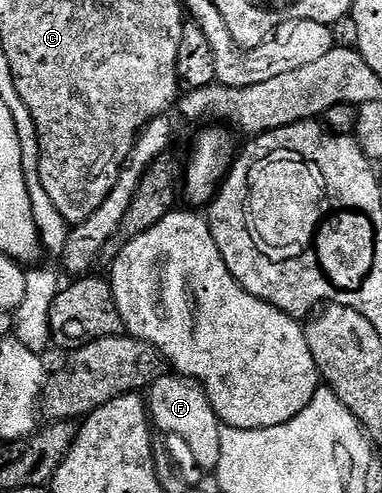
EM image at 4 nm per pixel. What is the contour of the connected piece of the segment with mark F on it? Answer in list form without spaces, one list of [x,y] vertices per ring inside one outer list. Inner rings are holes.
[[[167,372],[162,378],[156,378],[147,391],[147,409],[152,425],[165,434],[178,434],[185,441],[189,454],[197,466],[209,472],[216,471],[219,464],[219,448],[223,423],[217,418],[215,408],[207,400],[205,389],[200,382],[191,378],[182,378],[176,372]]]

